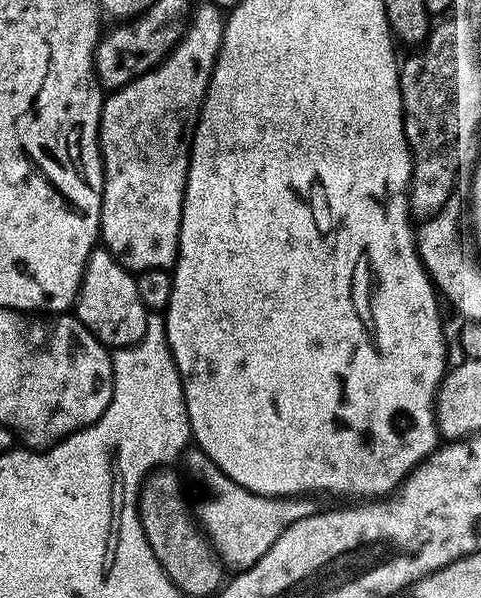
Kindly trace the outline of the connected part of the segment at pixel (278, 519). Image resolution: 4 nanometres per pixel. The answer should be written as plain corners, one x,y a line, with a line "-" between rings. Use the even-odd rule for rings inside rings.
192,451
187,457
189,471
204,481
204,502
194,509
199,528
212,542
225,566
232,568
233,565
233,570
248,569
258,563
290,523
298,523
298,519
306,519
318,512
318,505
312,499
267,497
246,491
246,487
238,487
238,483
234,483
234,479
223,473
205,453

